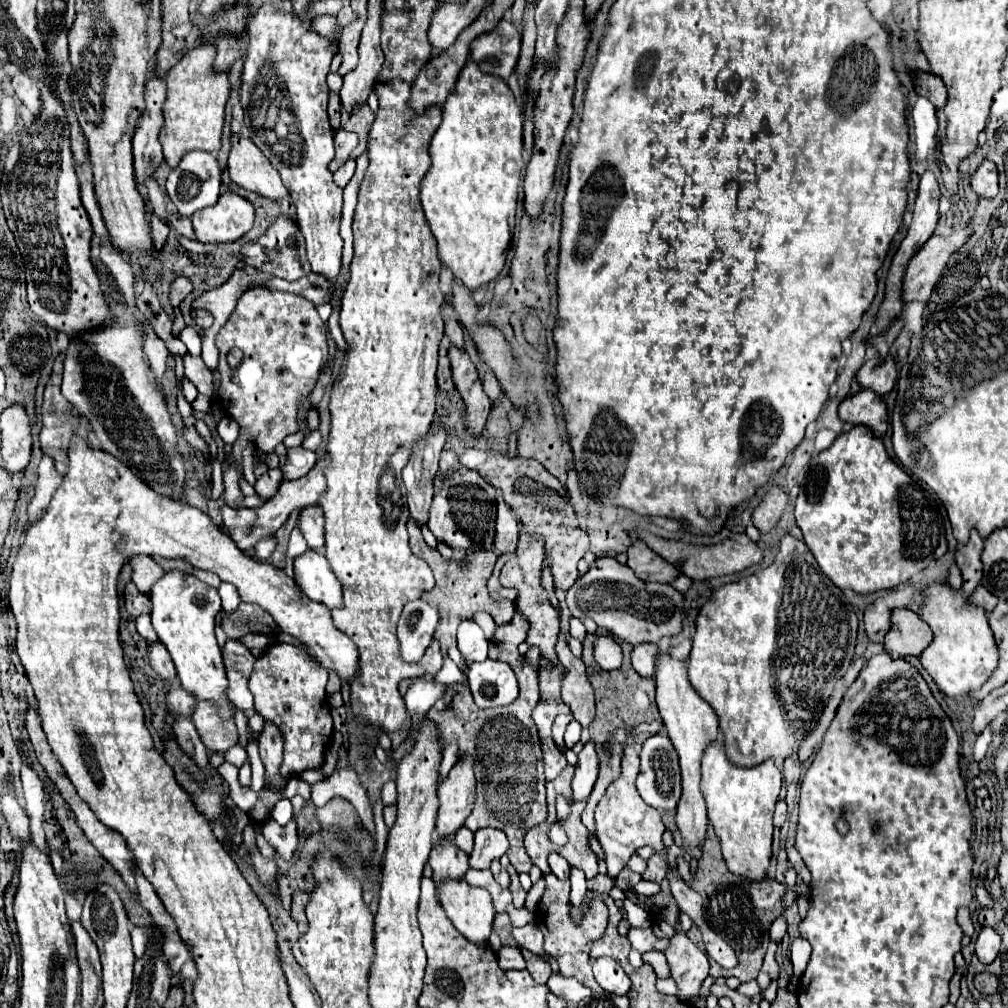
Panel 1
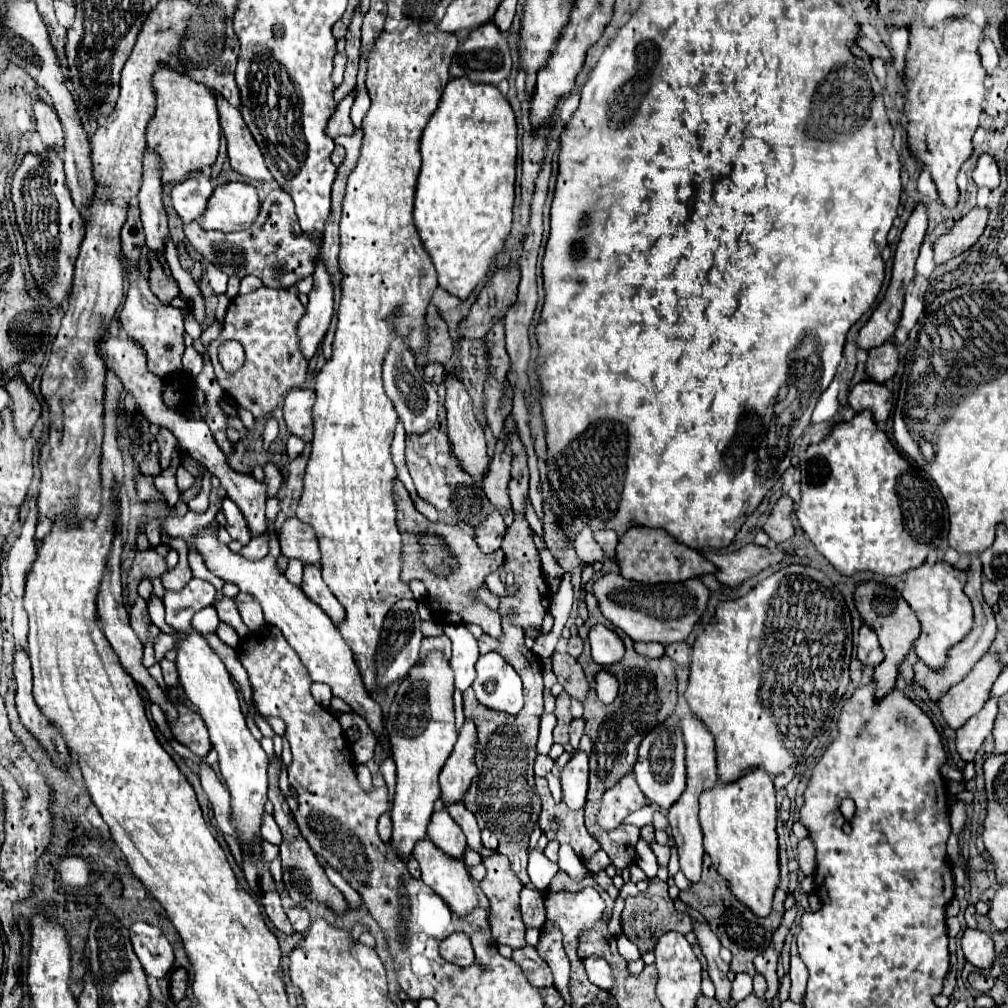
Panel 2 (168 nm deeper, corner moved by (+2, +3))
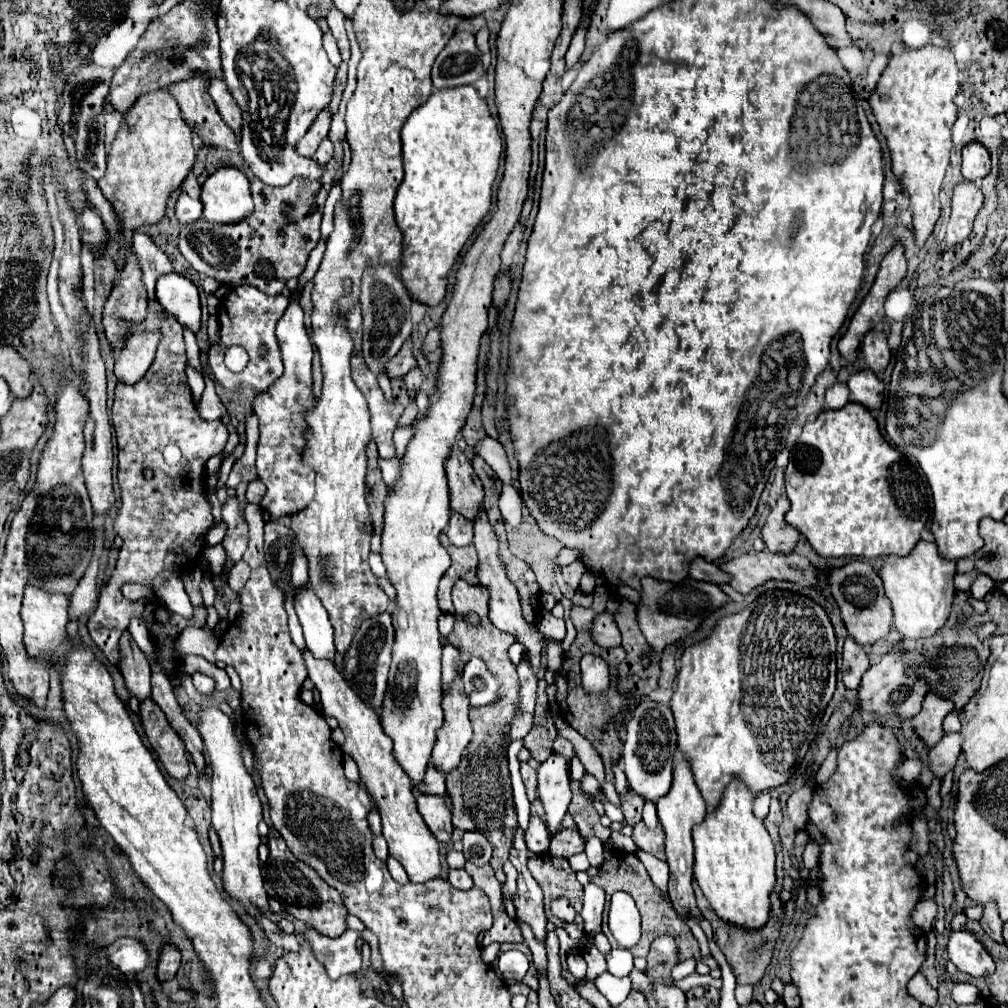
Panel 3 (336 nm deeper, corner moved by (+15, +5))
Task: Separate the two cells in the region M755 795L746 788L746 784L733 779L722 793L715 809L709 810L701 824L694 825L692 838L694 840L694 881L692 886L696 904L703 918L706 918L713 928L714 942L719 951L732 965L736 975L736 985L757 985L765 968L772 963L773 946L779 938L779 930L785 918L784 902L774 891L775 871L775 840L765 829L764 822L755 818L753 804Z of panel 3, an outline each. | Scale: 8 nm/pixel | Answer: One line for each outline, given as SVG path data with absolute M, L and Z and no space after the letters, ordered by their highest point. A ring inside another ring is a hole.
M733 779L722 793L715 809L709 810L701 824L694 825L694 881L699 885L711 908L721 920L745 930L760 930L770 918L772 904L770 894L774 891L775 871L775 840L765 829L764 822L755 818L753 804L755 795L746 788L746 784Z
M696 881L692 882L692 886L699 911L701 911L703 918L706 918L713 928L714 942L717 943L719 951L724 954L728 965L732 965L734 969L736 985L757 985L763 977L763 972L766 971L765 968L770 966L769 962L772 963L773 946L775 946L775 941L779 938L779 930L781 930L781 925L784 921L783 918L785 918L784 902L782 902L779 894L776 892L770 894L772 909L769 921L767 921L765 927L760 928L760 930L745 930L721 920L721 918L715 914L713 908L711 908L711 904L709 904L707 898L705 898L703 892L699 889Z

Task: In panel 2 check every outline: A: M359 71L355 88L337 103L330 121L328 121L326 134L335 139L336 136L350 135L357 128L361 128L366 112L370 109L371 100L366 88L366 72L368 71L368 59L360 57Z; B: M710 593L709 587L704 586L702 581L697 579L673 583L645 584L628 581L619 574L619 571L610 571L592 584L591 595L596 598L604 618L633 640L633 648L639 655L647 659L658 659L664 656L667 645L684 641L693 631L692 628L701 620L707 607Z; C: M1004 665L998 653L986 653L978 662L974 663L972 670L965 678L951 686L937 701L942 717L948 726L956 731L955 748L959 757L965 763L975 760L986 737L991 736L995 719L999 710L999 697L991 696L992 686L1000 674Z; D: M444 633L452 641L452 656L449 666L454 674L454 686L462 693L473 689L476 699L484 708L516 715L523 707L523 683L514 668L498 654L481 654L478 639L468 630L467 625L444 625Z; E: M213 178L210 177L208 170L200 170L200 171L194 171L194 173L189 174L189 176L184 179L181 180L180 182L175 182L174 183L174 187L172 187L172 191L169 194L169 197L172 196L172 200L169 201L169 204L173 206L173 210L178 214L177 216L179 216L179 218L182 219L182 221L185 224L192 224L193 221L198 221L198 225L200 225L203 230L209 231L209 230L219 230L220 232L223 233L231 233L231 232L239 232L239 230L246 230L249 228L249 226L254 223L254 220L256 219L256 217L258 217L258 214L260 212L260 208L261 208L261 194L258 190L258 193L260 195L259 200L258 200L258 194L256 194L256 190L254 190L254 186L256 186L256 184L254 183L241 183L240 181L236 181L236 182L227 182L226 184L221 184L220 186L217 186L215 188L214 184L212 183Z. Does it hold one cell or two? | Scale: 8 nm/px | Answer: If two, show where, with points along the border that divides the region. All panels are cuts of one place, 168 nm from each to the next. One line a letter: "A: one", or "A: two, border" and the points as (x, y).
A: two, border (355, 86), (357, 94), (349, 108), (349, 119), (355, 129)
B: two, border (633, 643), (636, 641), (658, 641), (664, 647)
C: two, border (991, 696), (973, 714), (955, 730)
D: two, border (481, 655), (474, 664), (475, 676), (471, 683), (471, 688)
E: two, border (215, 188), (209, 195), (206, 205), (197, 220)

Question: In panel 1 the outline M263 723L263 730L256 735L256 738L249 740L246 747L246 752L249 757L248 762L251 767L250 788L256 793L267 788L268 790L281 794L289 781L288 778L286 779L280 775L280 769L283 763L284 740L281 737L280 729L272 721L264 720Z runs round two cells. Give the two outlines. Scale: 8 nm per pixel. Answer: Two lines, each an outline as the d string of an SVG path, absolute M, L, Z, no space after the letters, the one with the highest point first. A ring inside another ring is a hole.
M264 720L263 730L256 735L259 744L260 759L264 763L266 786L268 790L283 793L289 779L280 775L283 763L284 740L280 729L272 721Z
M256 738L253 740L249 740L249 743L246 747L246 752L248 753L249 757L249 765L250 765L250 781L251 785L250 788L259 793L262 789L265 788L266 784L266 774L265 774L265 767L264 763L262 763L262 759L260 759L260 751L259 751L259 744Z

